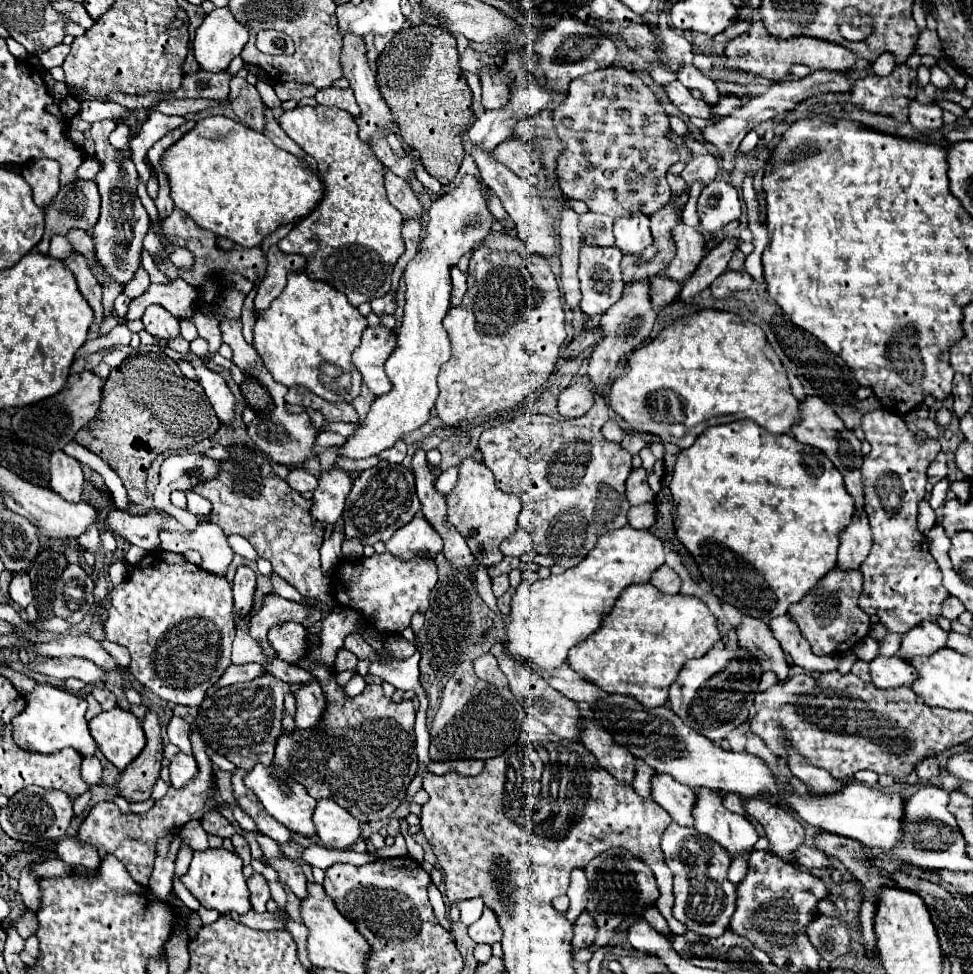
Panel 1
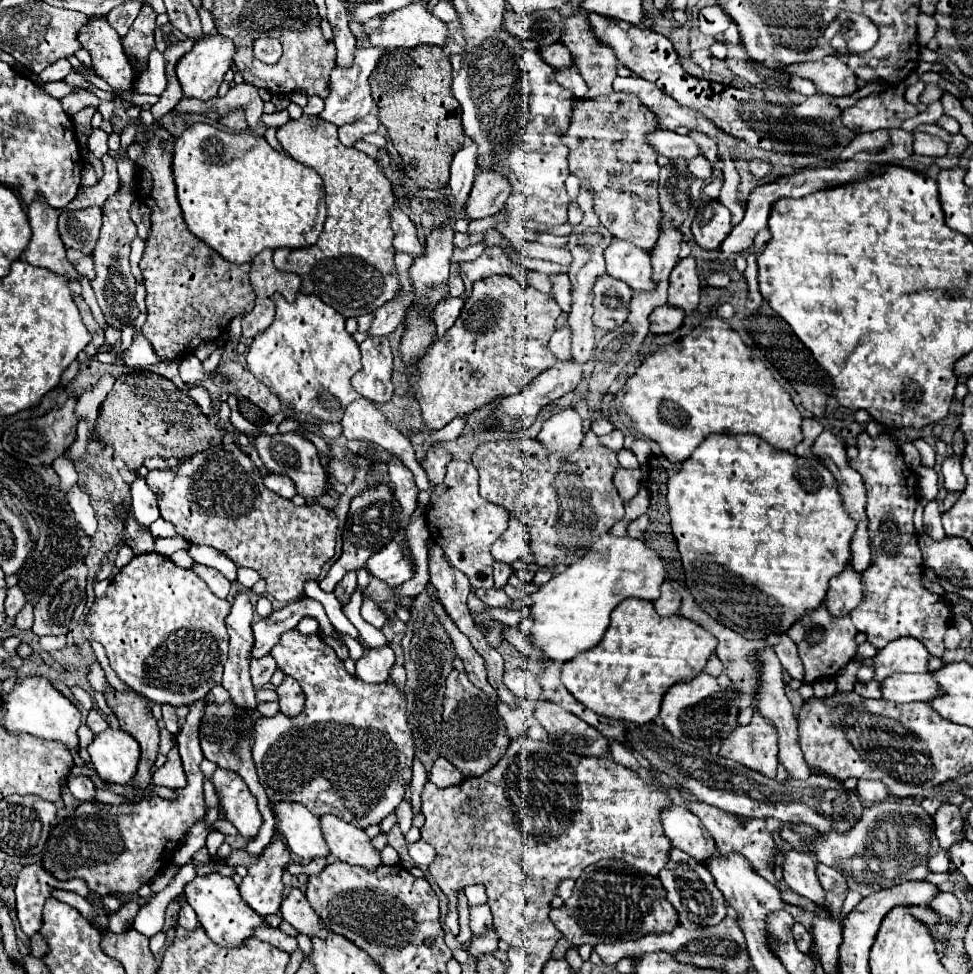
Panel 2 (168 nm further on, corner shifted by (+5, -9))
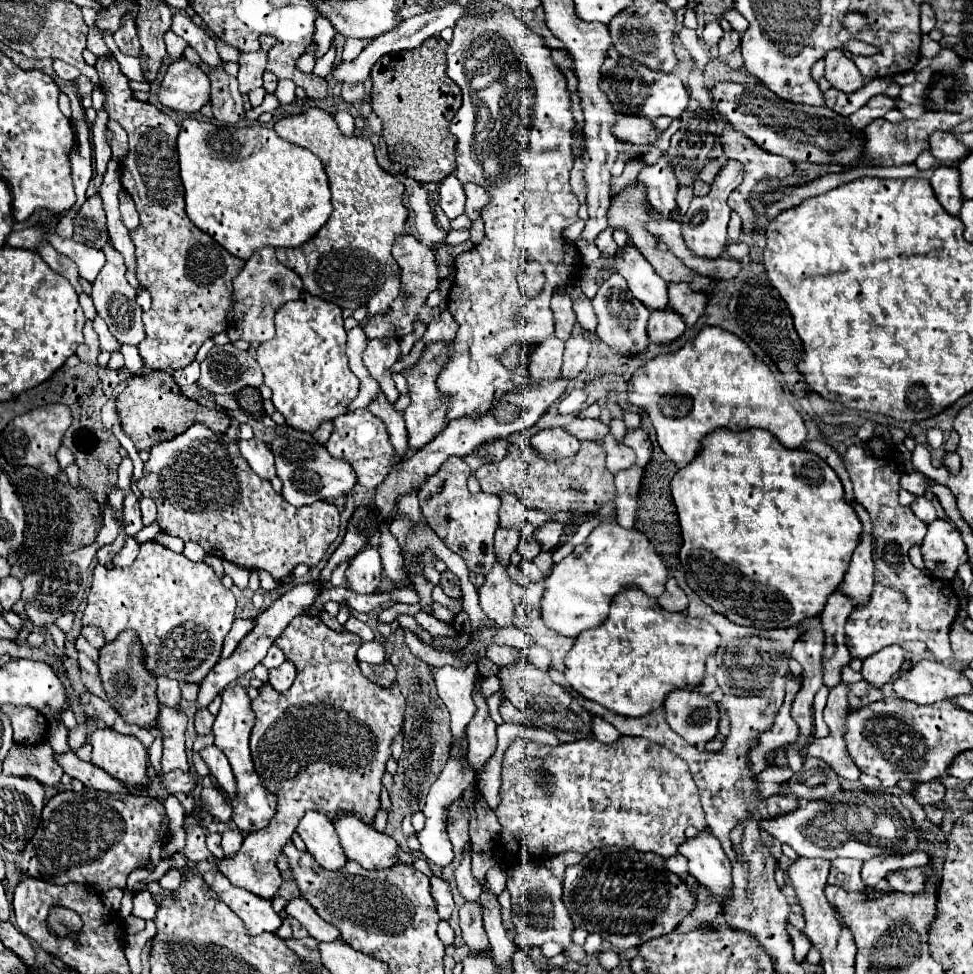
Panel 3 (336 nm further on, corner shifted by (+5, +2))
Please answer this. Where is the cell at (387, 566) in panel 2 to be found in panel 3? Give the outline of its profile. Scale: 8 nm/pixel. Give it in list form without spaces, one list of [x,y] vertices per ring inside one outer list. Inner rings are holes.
[[[379,544],[367,546],[349,562],[347,580],[351,590],[361,594],[377,592],[377,586],[381,584],[383,578],[383,562],[379,550],[381,550]]]

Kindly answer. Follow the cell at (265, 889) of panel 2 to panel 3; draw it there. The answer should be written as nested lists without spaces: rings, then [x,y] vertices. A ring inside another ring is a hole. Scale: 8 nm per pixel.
[[[303,614],[297,616],[297,620],[291,620],[285,632],[275,640],[275,644],[283,650],[285,660],[293,662],[297,668],[293,686],[279,694],[266,682],[260,688],[259,696],[251,702],[255,712],[251,756],[265,788],[277,796],[277,812],[269,826],[247,834],[239,852],[233,858],[219,860],[217,868],[231,880],[231,884],[245,888],[259,898],[273,900],[273,896],[279,892],[281,872],[277,868],[277,858],[283,854],[283,846],[291,840],[295,826],[307,810],[317,810],[329,816],[353,814],[365,824],[373,824],[379,810],[379,794],[383,788],[381,778],[387,770],[387,760],[391,758],[391,744],[403,730],[405,698],[401,696],[401,690],[397,690],[397,684],[383,688],[363,676],[355,658],[357,640],[361,640],[357,634],[333,632],[321,622],[321,618]]]

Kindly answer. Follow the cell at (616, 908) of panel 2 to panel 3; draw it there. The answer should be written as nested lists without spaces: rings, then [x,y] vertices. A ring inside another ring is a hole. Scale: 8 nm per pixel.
[[[617,846],[593,850],[579,864],[567,868],[563,902],[575,926],[593,926],[597,934],[623,950],[673,932],[695,906],[687,886],[665,868],[661,856]]]

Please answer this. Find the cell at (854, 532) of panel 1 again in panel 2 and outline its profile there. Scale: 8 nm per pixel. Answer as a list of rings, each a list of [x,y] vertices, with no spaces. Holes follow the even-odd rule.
[[[851,565],[845,567],[845,571],[841,571],[841,575],[833,577],[833,581],[829,583],[829,591],[825,597],[825,607],[827,611],[839,619],[841,615],[849,615],[859,601],[863,599],[863,585],[861,585],[861,575],[855,573],[851,569]]]

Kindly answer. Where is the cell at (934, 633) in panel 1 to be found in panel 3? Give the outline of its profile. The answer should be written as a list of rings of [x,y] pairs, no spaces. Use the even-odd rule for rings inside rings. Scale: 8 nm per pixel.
[[[897,644],[885,646],[879,652],[875,652],[875,656],[863,660],[861,674],[873,686],[883,686],[901,672],[903,662],[905,662],[905,650],[901,646]]]

